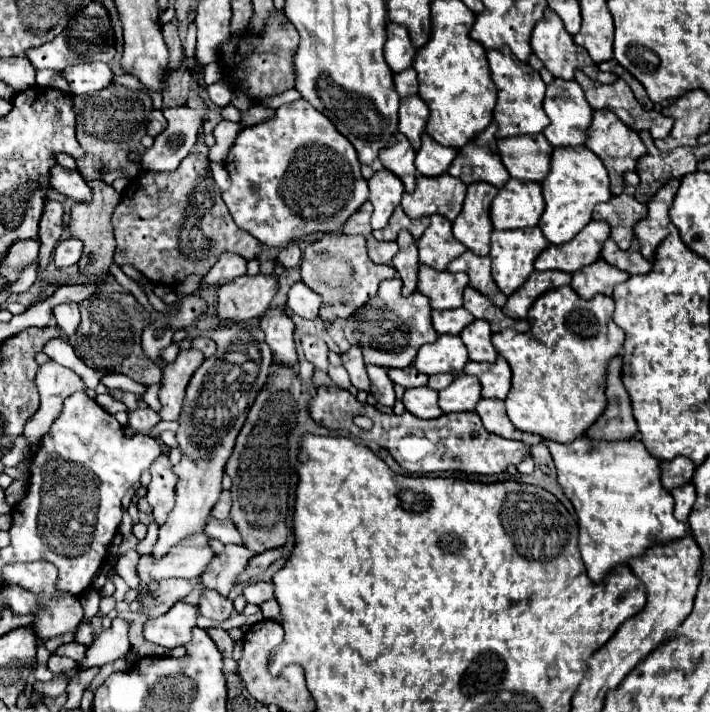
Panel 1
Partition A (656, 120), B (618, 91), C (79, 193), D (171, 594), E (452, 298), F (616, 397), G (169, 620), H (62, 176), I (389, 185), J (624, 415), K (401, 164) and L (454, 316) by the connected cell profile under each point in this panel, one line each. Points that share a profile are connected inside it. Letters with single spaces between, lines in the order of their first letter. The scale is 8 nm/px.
A B
C H
D
E
F J
G
I
K
L

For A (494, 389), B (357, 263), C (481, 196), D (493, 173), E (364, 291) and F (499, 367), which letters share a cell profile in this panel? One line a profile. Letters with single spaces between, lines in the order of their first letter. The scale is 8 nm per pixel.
A F
B E
C
D

